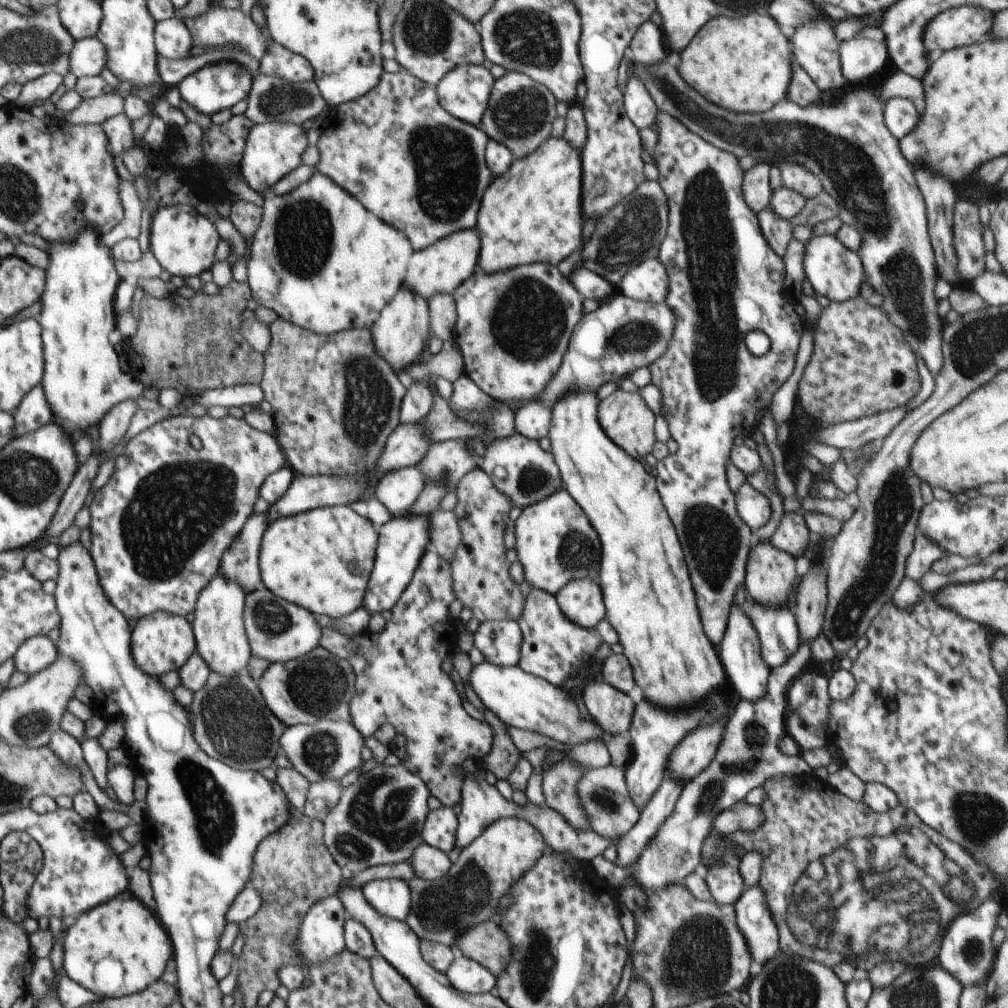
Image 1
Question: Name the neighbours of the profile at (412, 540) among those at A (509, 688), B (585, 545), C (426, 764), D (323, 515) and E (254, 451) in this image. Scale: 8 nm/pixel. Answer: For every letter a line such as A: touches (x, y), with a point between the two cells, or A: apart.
A: apart
B: apart
C: touches (412, 576)
D: touches (371, 569)
E: apart

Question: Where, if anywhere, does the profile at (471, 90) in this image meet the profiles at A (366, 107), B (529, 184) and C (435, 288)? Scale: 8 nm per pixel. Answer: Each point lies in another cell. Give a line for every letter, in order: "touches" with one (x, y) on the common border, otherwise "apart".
A: touches (450, 113)
B: apart
C: apart

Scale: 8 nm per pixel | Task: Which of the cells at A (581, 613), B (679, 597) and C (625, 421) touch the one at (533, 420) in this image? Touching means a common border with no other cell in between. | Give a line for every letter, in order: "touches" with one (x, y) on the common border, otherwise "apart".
A: apart
B: touches (551, 421)
C: apart

